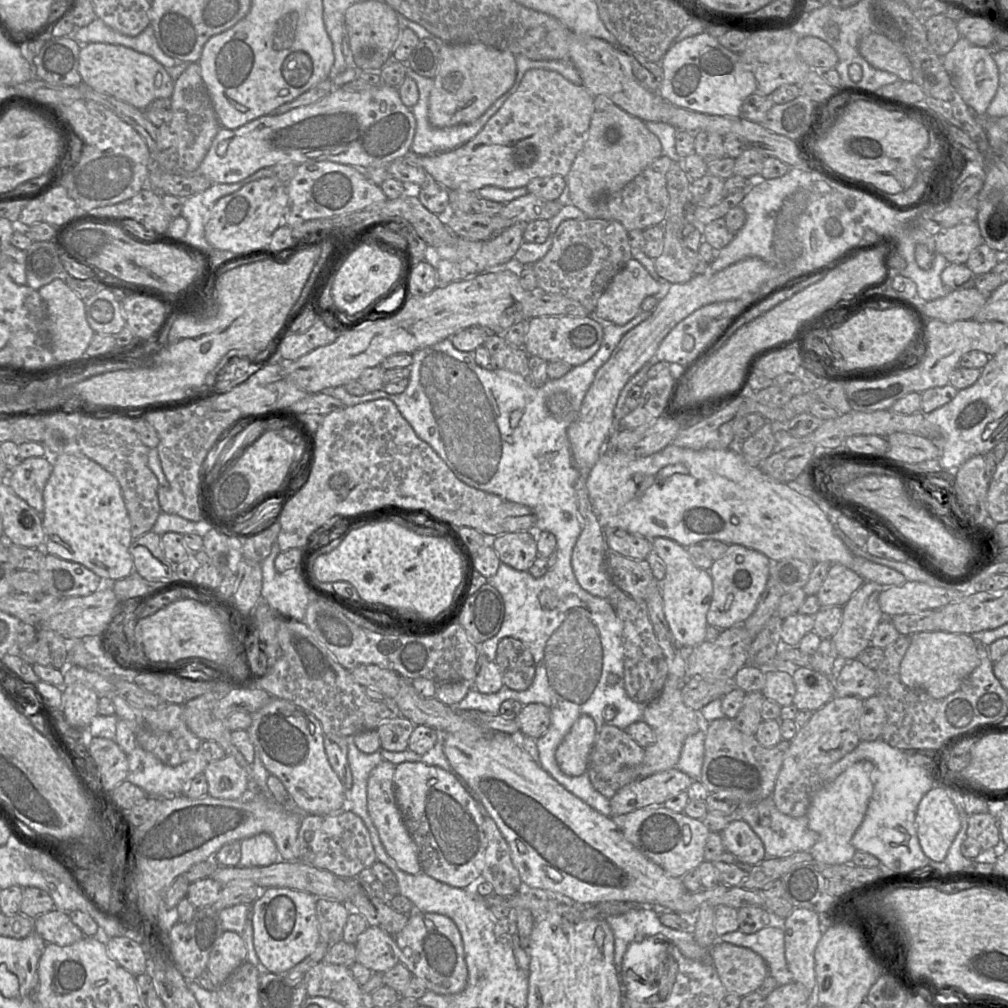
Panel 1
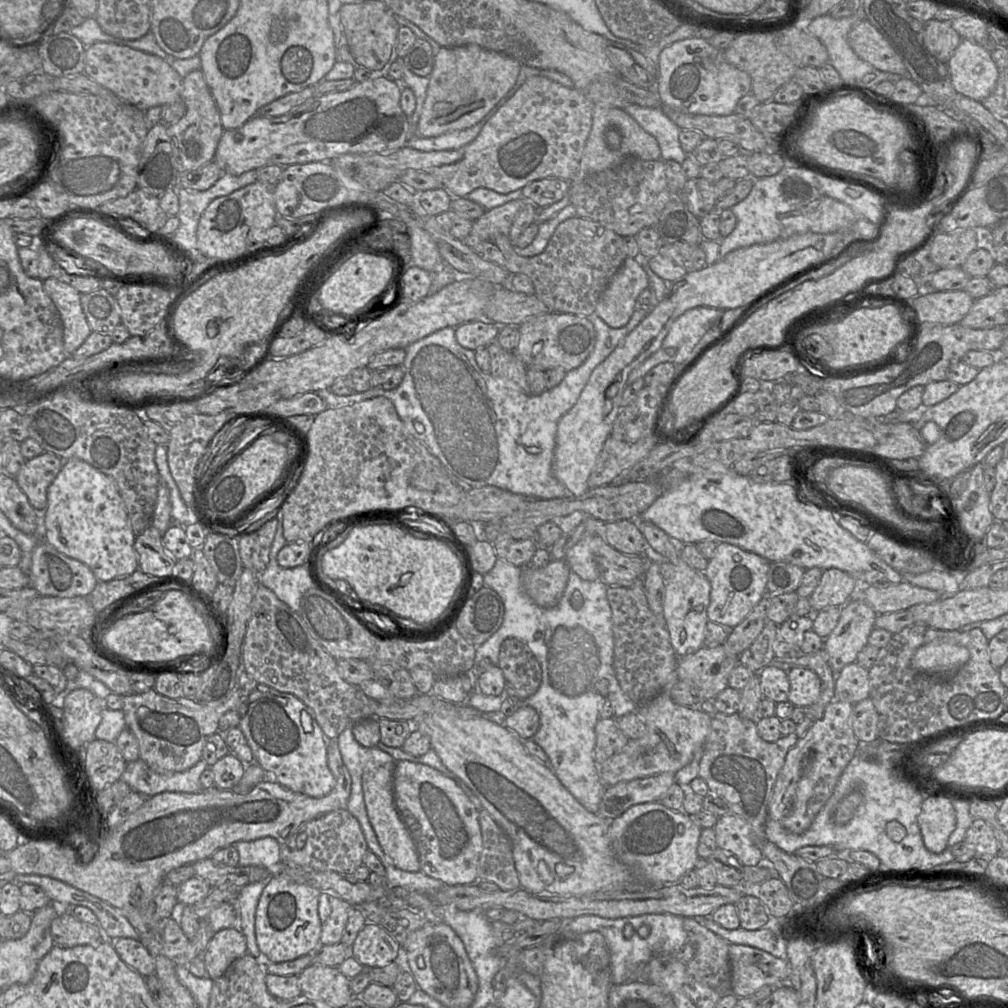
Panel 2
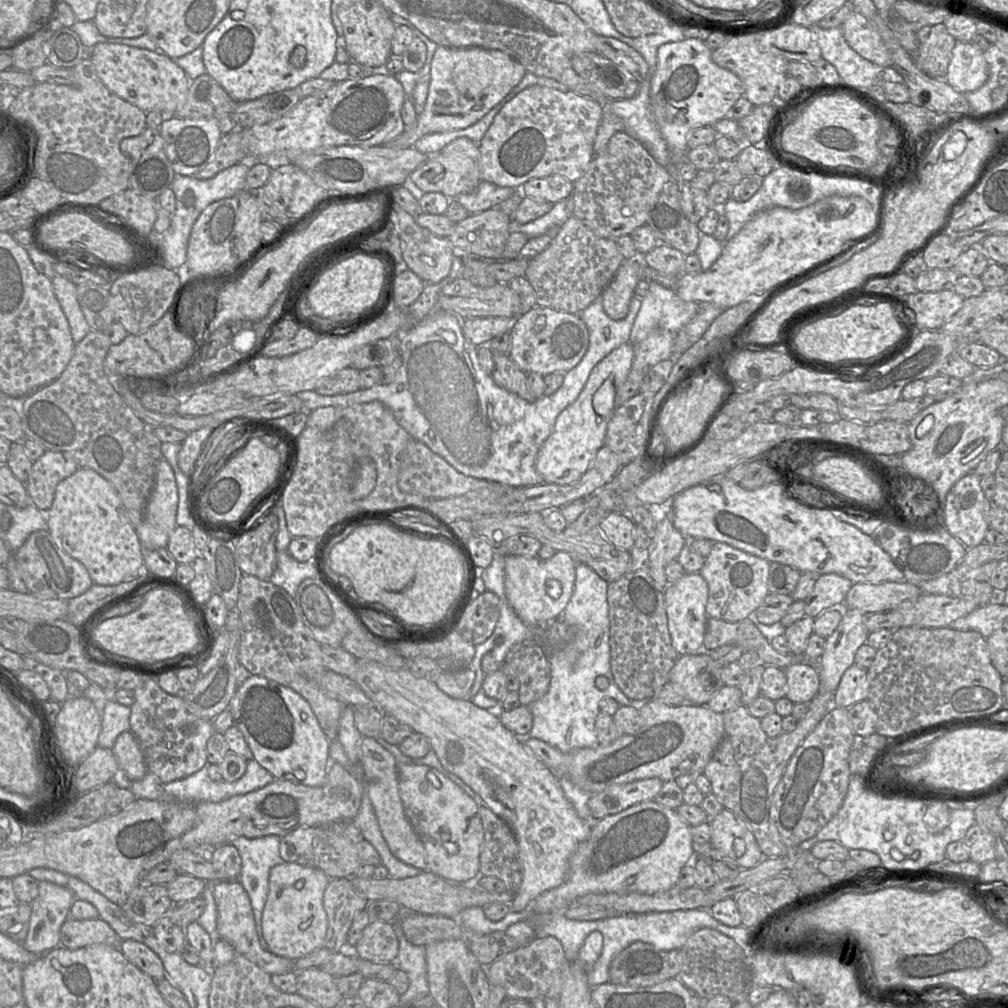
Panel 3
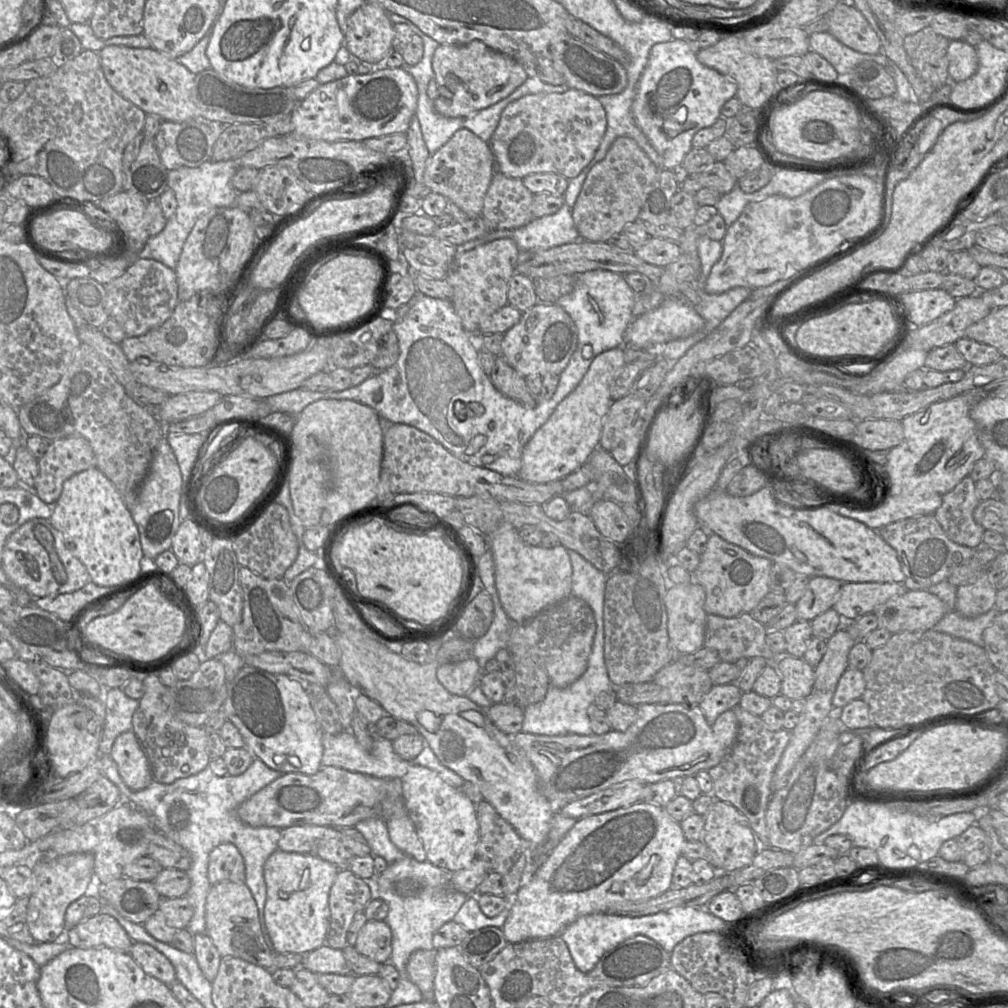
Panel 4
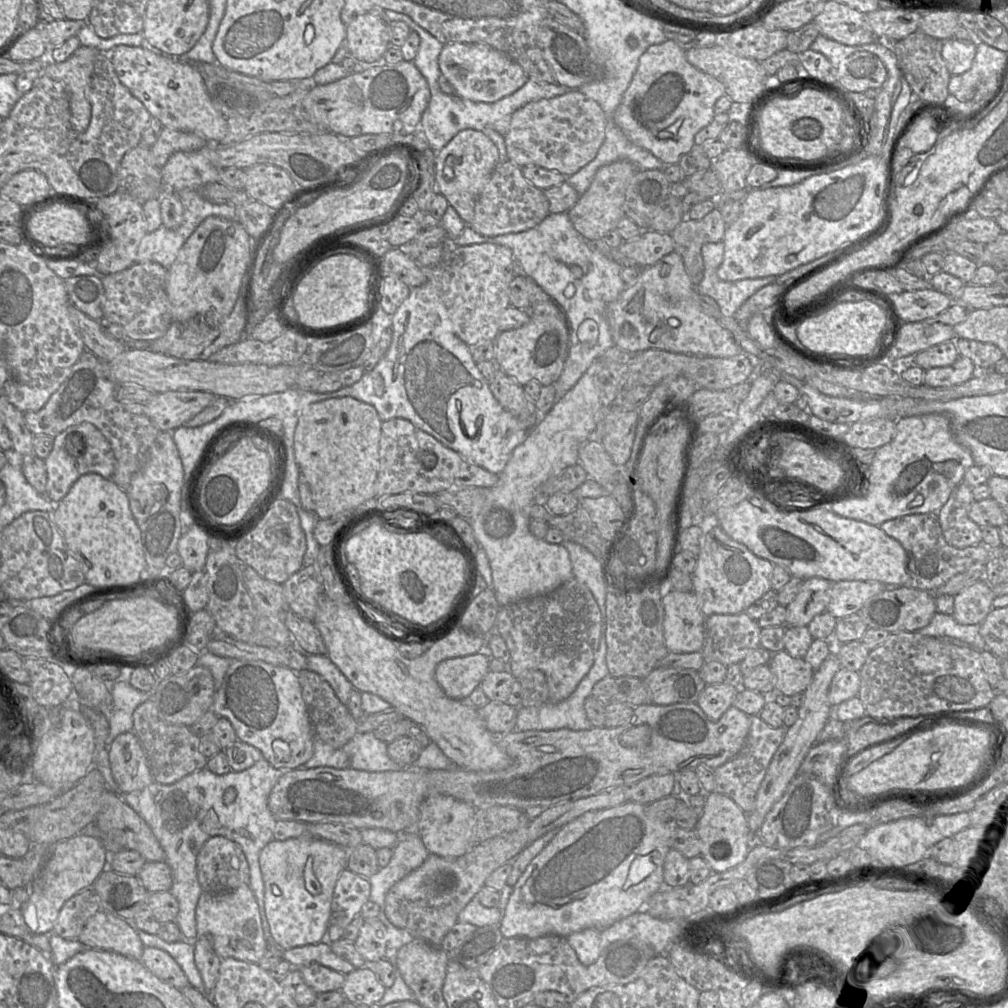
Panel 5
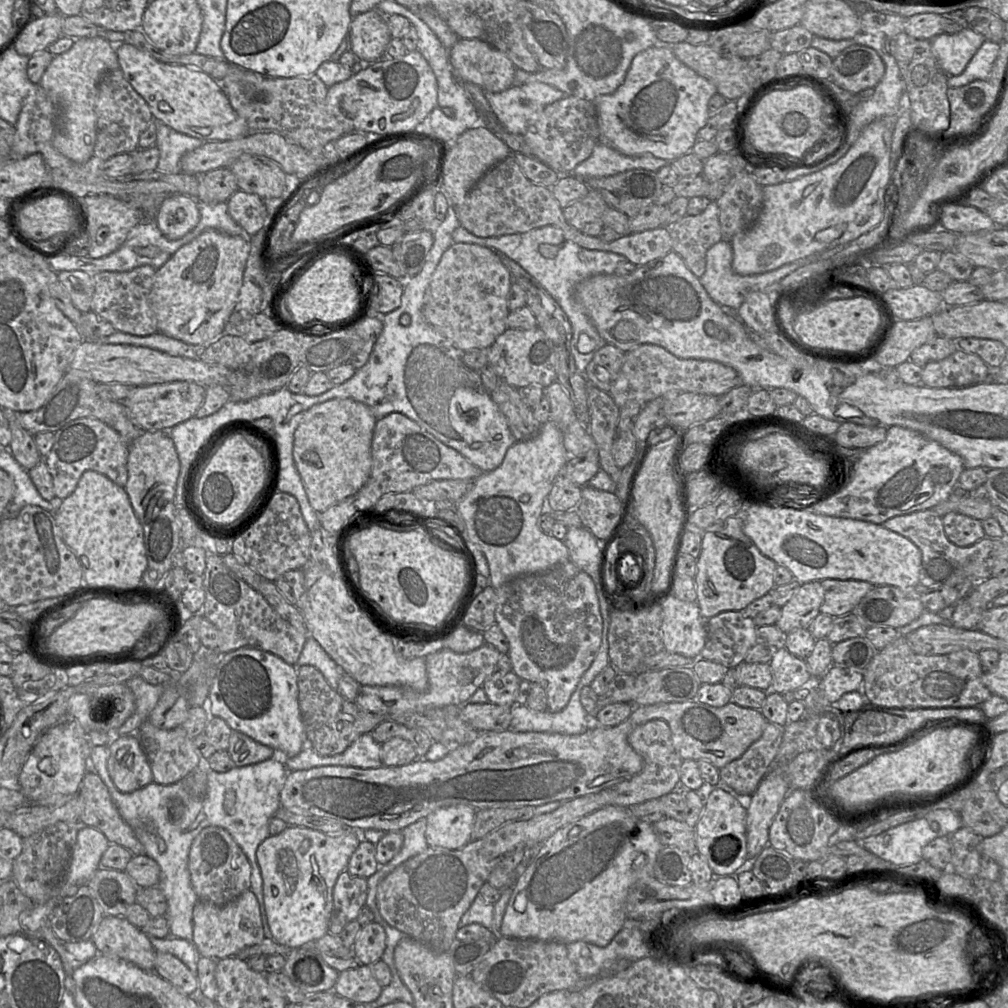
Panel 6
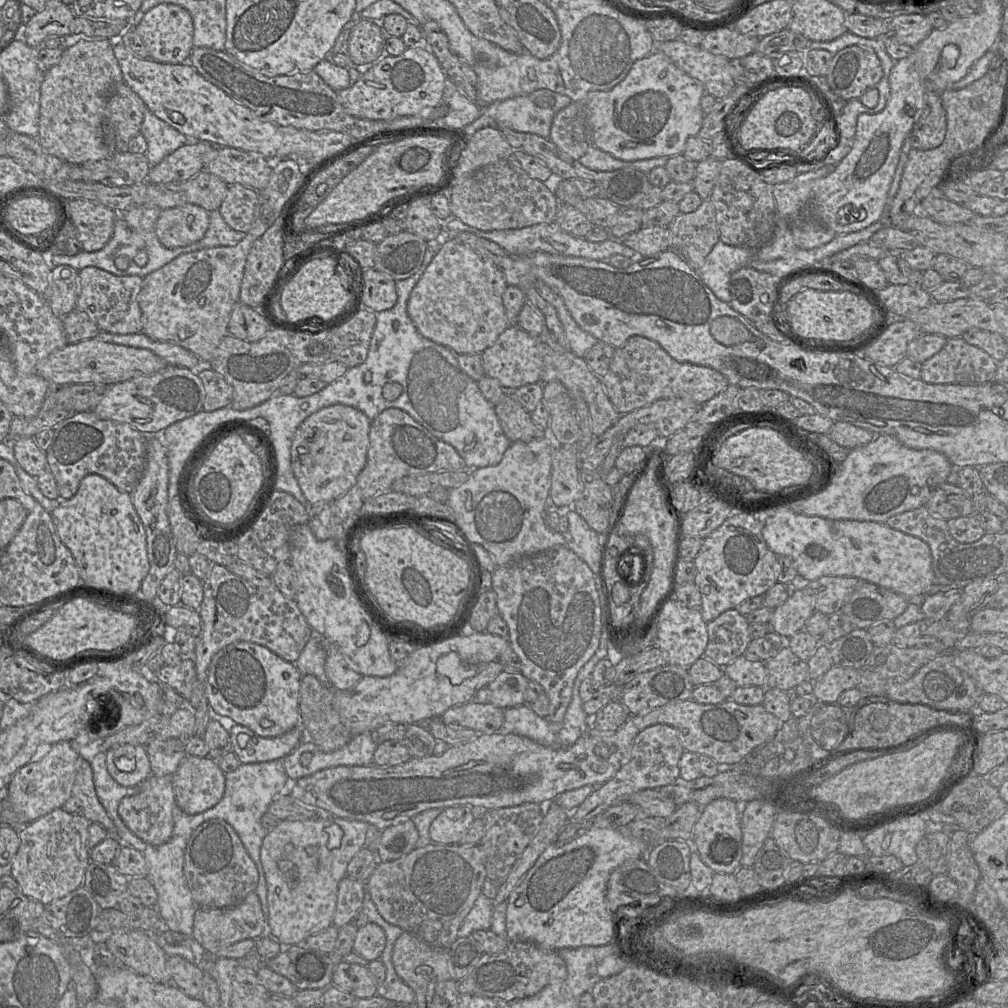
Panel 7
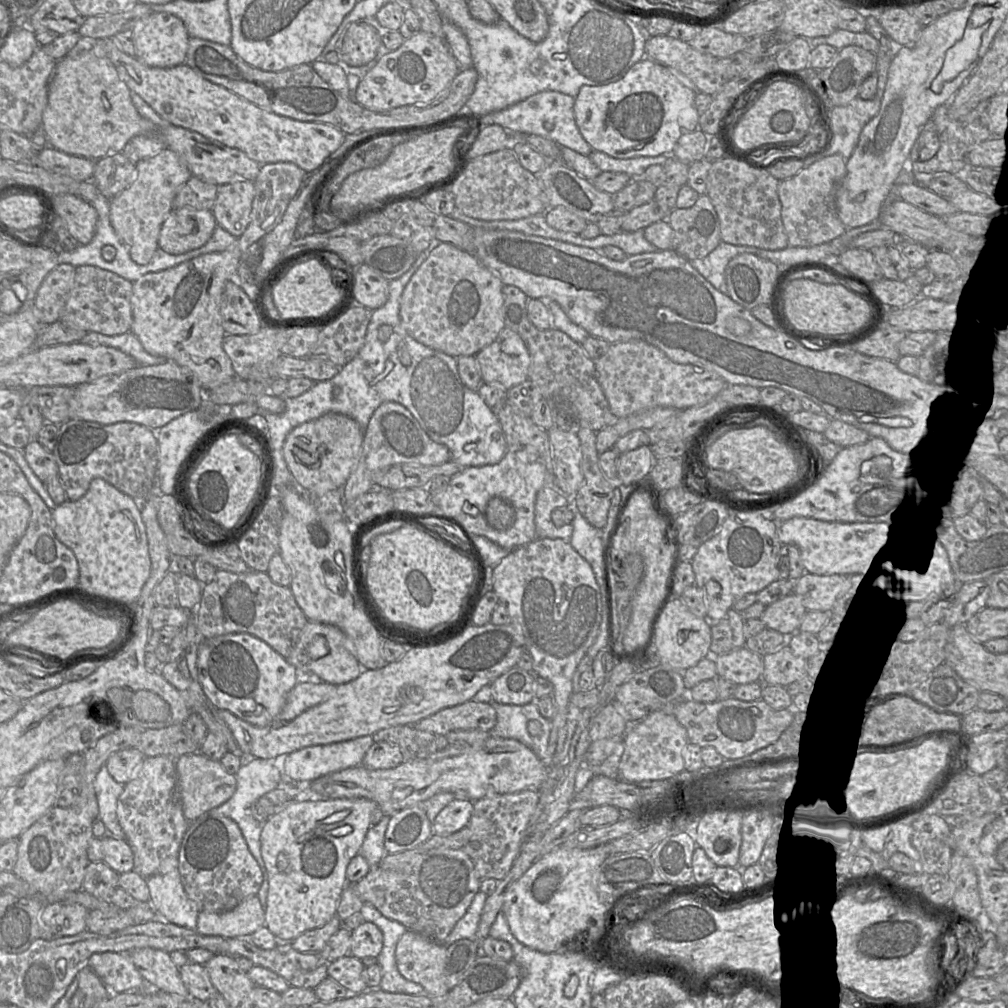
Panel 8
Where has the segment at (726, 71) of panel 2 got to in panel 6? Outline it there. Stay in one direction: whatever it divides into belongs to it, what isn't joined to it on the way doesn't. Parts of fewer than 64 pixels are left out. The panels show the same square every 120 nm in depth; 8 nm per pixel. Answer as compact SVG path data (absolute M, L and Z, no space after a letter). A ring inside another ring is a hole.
M650 47L638 53L632 60L623 83L612 94L598 96L593 102L596 106L598 126L601 132L601 141L612 146L620 153L627 156L653 156L672 162L691 151L696 143L698 131L704 127L709 119L708 102L717 93L716 86L708 79L700 76L691 68L682 63L672 51L672 47Z

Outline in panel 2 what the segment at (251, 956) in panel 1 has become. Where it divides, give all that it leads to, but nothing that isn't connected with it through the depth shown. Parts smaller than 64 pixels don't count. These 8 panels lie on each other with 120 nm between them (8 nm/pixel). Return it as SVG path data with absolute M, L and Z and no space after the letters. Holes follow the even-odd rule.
M260 881L242 887L233 902L222 903L207 916L214 932L225 928L237 928L246 939L247 953L263 960L255 935L255 913L258 900L268 881Z

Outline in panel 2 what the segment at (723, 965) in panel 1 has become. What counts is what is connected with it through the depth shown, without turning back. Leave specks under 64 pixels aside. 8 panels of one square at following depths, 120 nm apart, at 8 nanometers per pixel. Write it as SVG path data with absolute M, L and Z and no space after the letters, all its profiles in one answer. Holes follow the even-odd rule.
M729 944L731 993L738 998L752 997L764 986L787 984L789 963L758 948Z

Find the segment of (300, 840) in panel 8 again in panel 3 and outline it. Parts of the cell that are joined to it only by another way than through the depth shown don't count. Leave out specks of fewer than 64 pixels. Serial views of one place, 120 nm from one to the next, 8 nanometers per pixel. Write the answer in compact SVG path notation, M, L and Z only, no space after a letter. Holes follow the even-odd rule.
M282 862L269 875L269 890L262 913L262 934L269 951L295 961L324 947L328 920L323 895L330 878L321 870Z

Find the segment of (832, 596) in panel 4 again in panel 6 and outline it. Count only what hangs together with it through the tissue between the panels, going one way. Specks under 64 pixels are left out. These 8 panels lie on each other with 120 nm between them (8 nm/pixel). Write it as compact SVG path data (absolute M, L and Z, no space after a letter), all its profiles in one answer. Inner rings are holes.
M820 581L803 583L792 598L781 608L781 616L775 623L784 633L808 628L820 613L824 591Z

